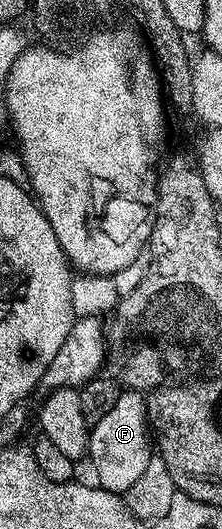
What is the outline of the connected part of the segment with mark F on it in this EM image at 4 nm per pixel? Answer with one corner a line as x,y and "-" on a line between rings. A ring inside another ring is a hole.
136,390
122,391
110,412
91,426
87,456
93,459
93,468
97,471
96,483
108,492
123,494
137,481
139,474
143,474
147,462
154,455
146,397

